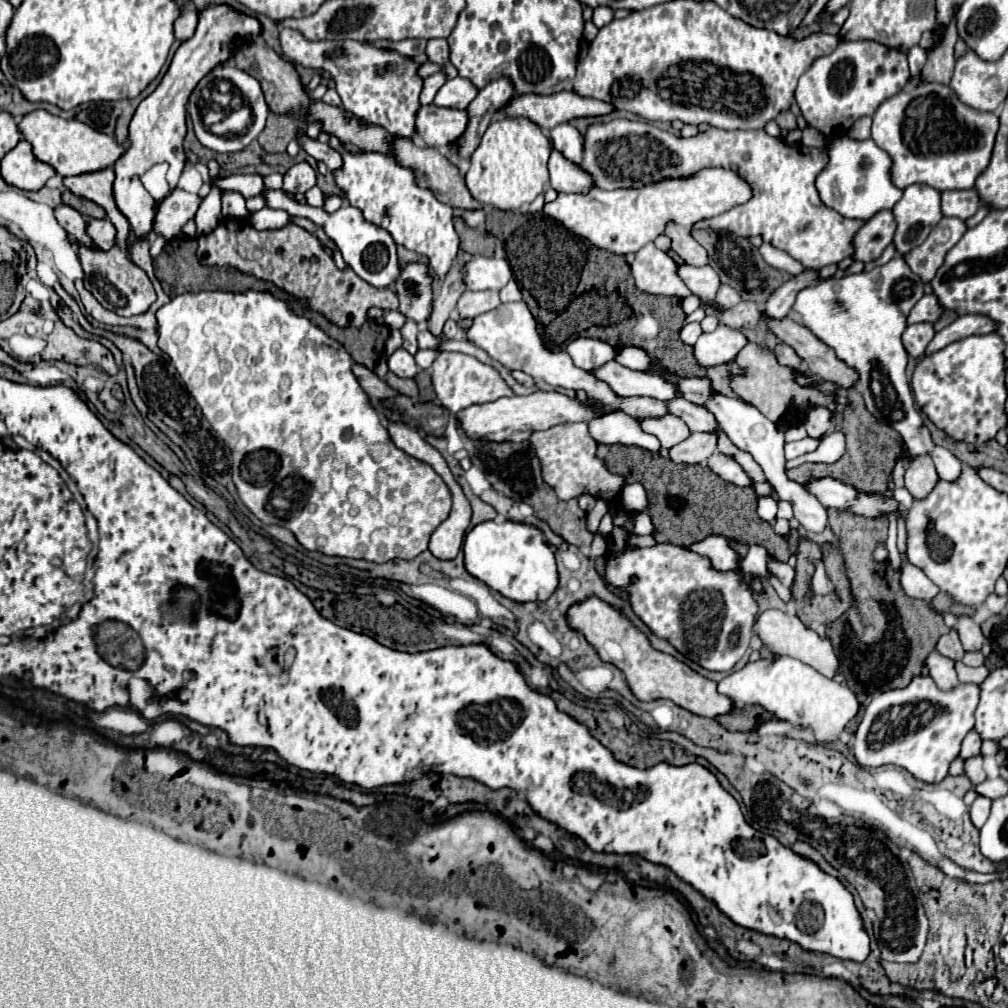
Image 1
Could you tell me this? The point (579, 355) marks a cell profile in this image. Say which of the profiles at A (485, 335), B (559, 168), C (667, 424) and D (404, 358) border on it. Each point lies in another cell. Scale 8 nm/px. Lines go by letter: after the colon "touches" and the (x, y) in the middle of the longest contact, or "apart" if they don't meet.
A: touches (573, 362)
B: apart
C: apart
D: apart

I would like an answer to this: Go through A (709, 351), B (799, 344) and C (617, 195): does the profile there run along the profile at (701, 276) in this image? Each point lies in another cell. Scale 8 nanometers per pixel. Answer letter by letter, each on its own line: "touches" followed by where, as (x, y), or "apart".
A: apart
B: apart
C: apart

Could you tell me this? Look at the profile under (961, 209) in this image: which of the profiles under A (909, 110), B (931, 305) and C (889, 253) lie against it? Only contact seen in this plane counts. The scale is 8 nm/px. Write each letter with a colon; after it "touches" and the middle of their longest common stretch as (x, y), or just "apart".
A: touches (957, 188)
B: apart
C: apart

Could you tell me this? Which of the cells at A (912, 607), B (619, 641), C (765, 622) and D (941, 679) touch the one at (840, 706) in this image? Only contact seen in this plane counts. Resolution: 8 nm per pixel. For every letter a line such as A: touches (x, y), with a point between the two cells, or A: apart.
A: touches (849, 687)
B: touches (723, 694)
C: touches (805, 664)
D: apart

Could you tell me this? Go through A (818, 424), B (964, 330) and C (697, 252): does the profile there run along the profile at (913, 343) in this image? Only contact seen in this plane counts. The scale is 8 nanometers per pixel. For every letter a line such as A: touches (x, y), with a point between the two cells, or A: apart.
A: apart
B: touches (929, 342)
C: apart

